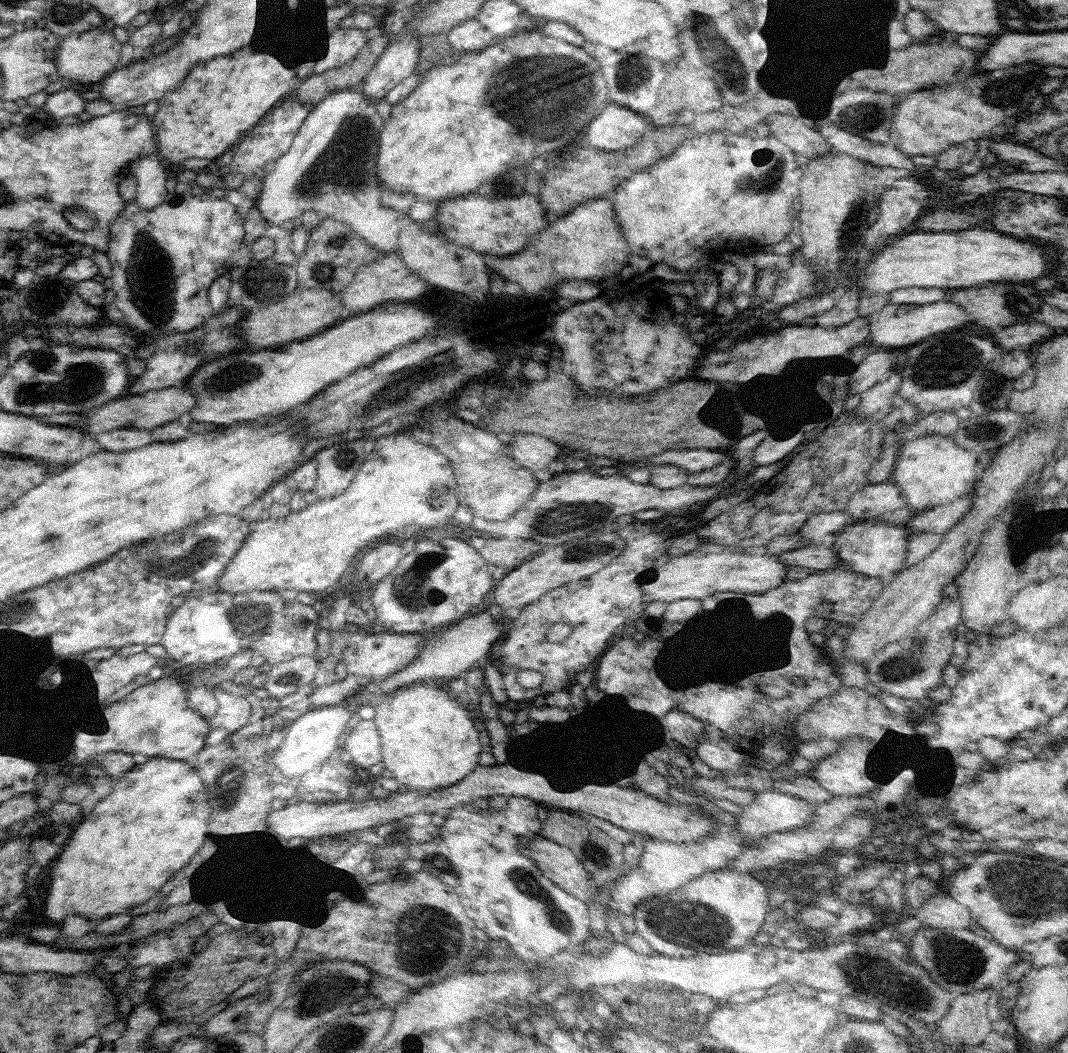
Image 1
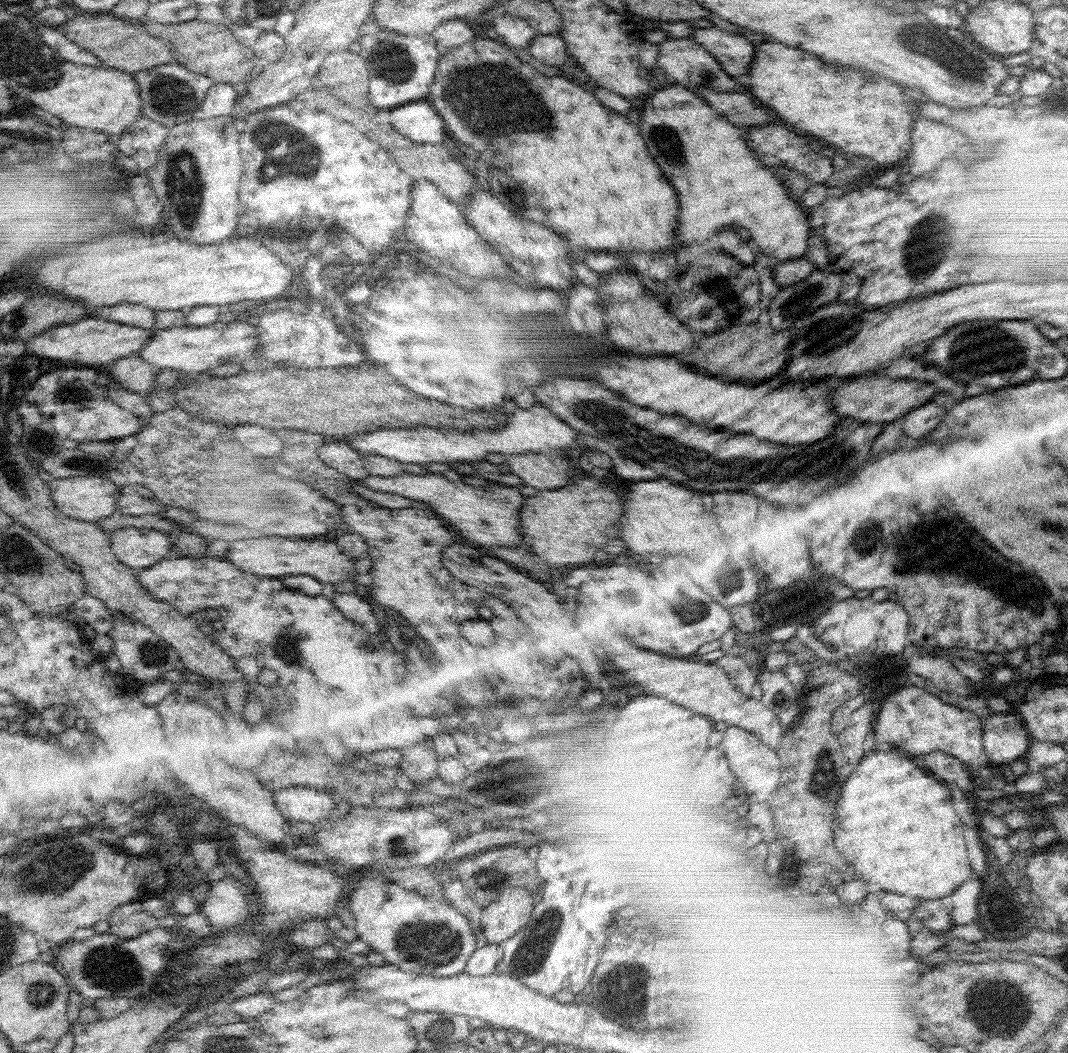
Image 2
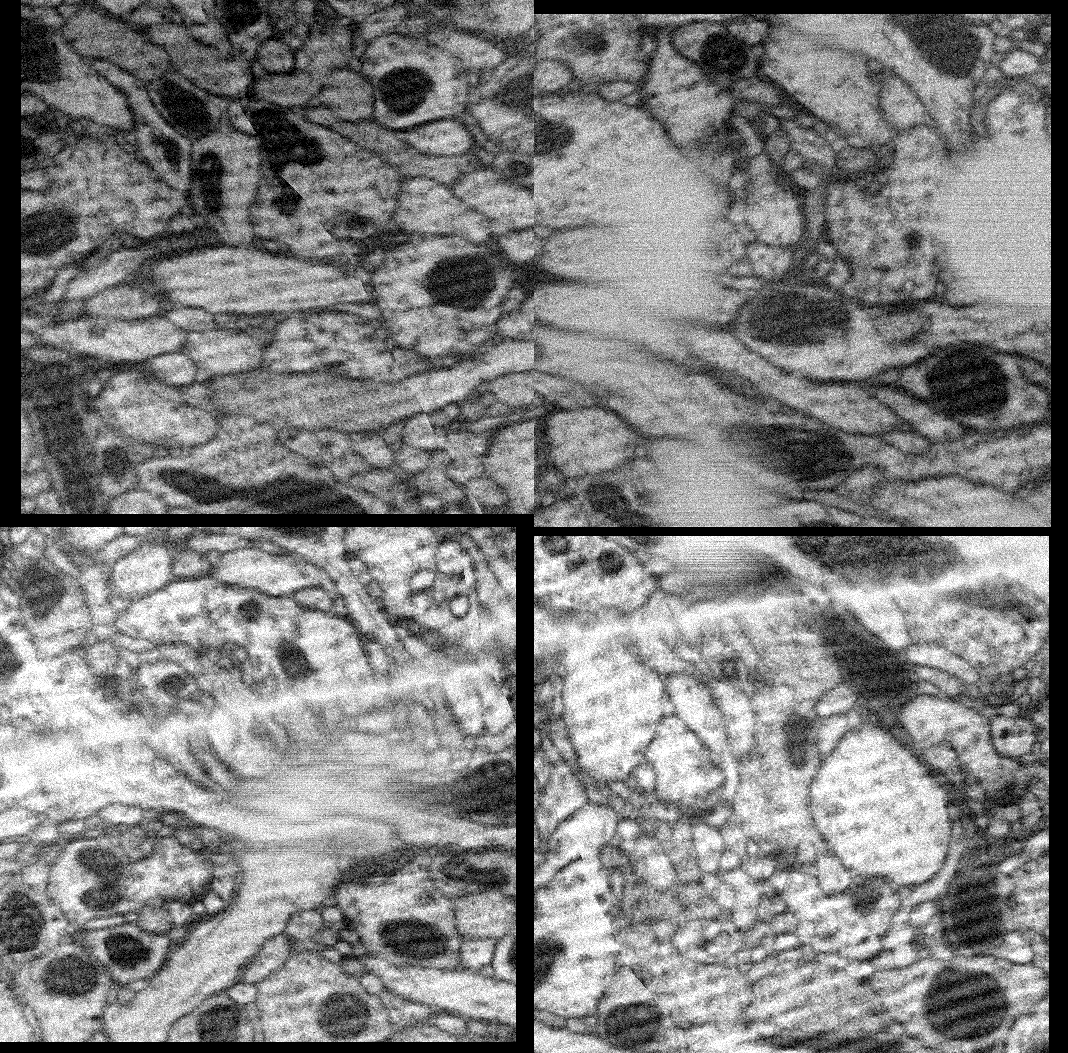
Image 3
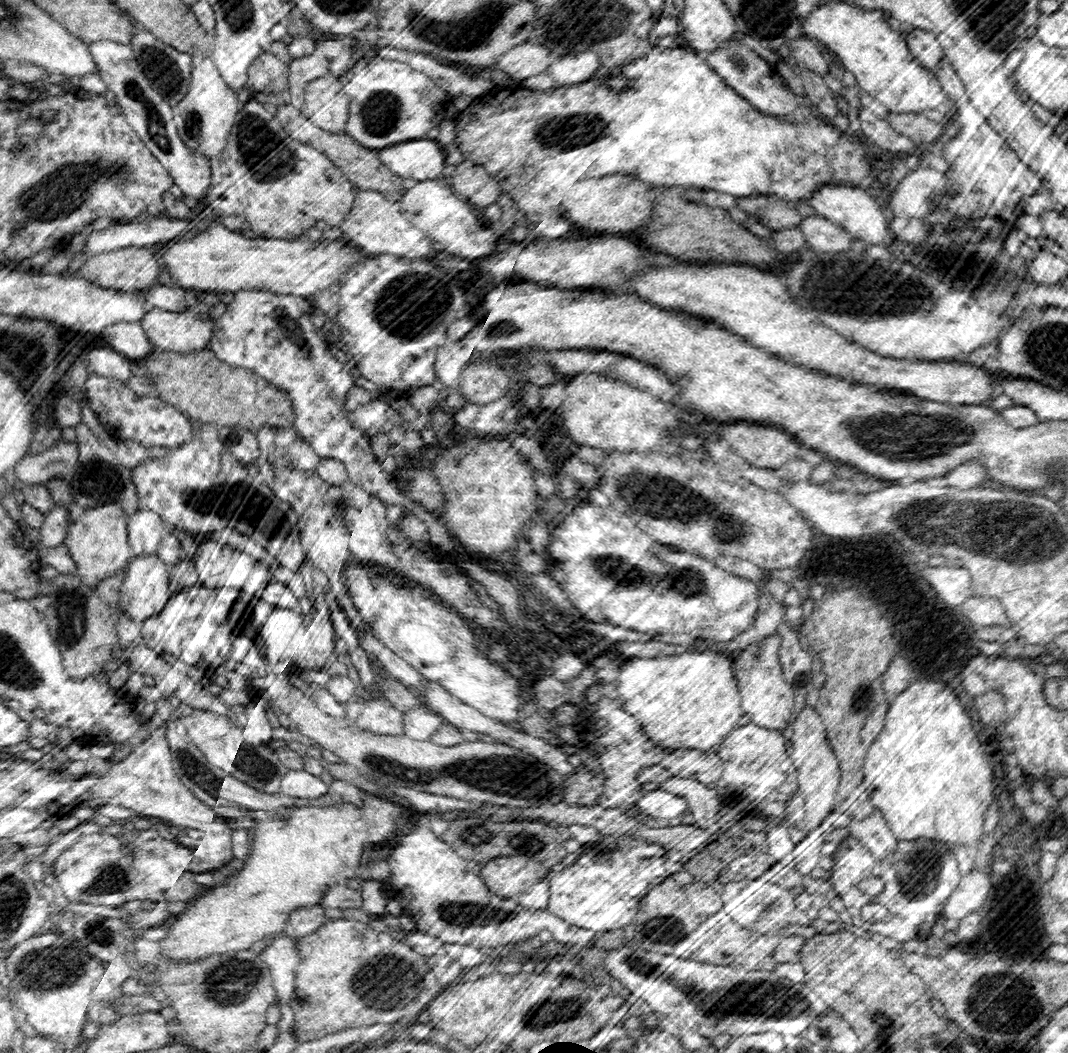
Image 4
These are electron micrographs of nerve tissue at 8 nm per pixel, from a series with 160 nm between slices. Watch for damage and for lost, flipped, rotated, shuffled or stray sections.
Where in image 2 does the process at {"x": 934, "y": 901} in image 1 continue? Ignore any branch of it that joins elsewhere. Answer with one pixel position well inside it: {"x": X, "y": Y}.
{"x": 127, "y": 922}

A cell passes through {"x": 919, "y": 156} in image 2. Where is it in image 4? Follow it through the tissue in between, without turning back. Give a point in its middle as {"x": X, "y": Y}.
{"x": 924, "y": 45}

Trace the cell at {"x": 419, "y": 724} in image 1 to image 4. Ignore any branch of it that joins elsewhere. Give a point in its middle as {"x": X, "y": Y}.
{"x": 688, "y": 697}

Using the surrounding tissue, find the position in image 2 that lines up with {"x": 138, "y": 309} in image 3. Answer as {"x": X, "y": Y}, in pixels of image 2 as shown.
{"x": 86, "y": 305}

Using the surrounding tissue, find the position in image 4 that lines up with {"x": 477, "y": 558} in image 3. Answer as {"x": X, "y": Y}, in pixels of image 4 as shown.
{"x": 482, "y": 583}

